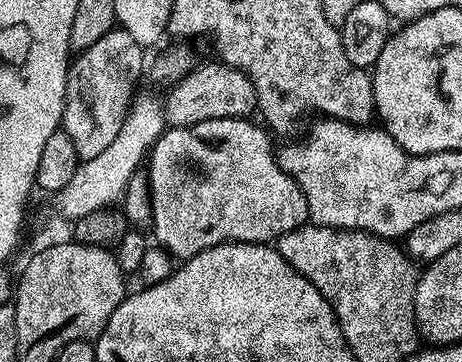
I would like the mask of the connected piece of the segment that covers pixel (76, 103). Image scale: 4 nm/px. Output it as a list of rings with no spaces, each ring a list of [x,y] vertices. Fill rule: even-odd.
[[[115,27],[72,58],[65,88],[63,128],[71,135],[81,161],[95,159],[119,135],[119,127],[123,127],[138,92],[137,80],[145,65],[145,53],[126,29]]]

